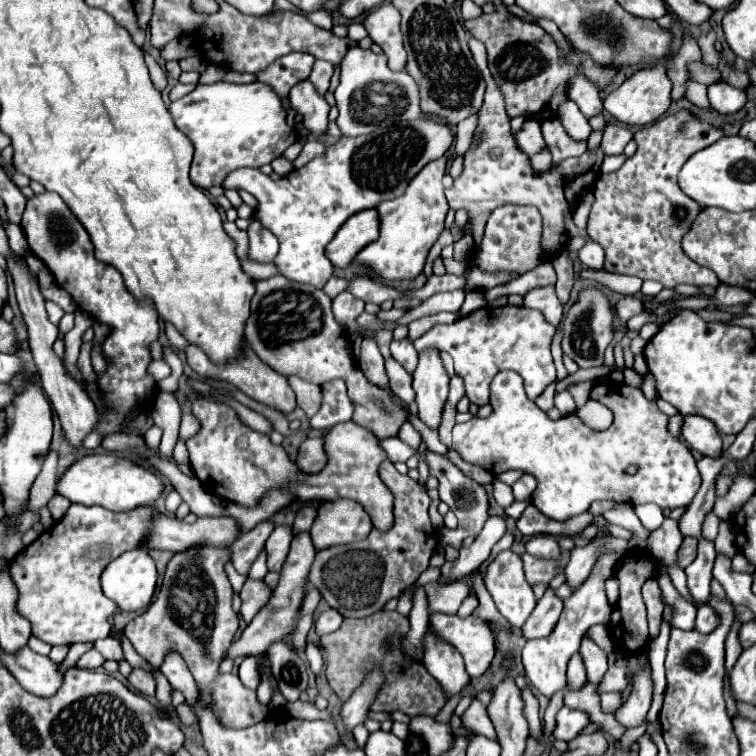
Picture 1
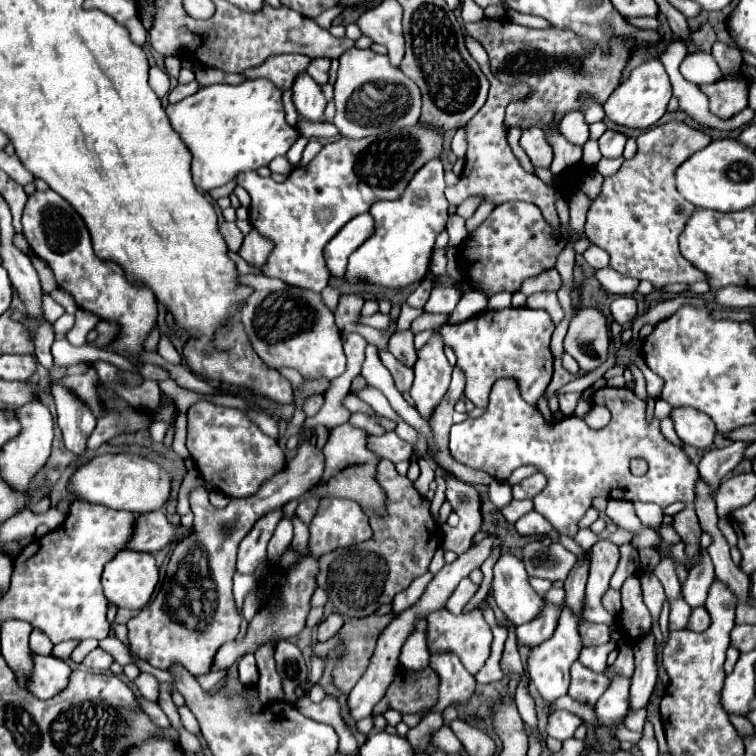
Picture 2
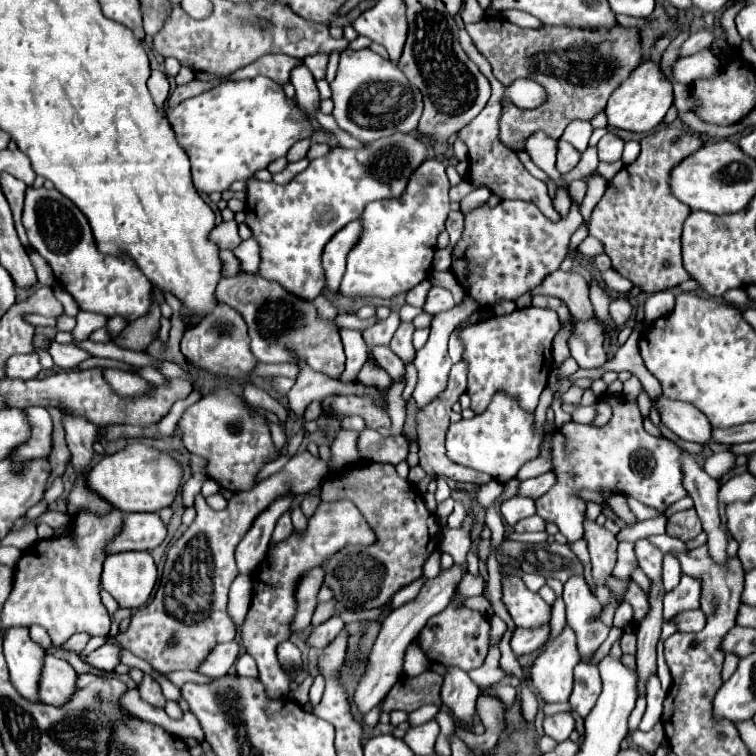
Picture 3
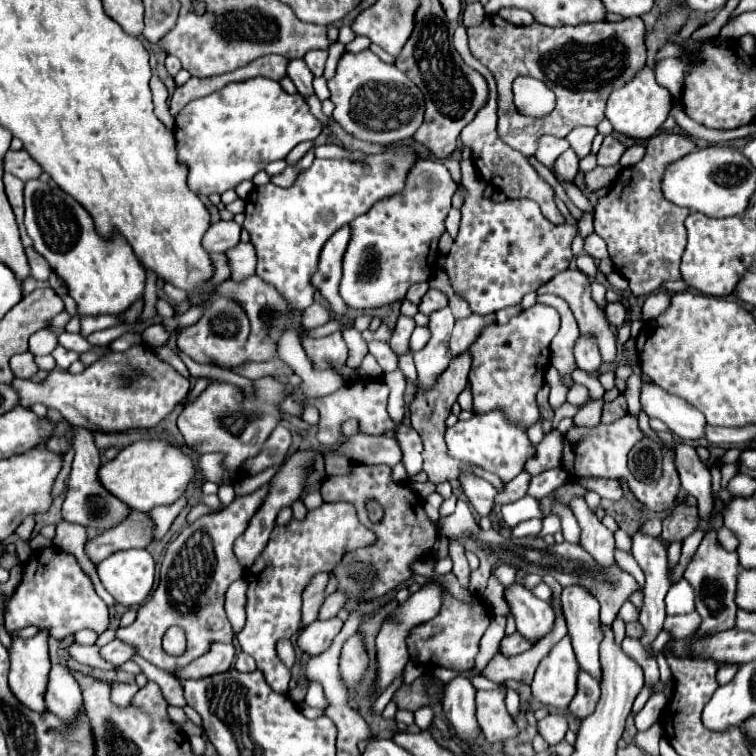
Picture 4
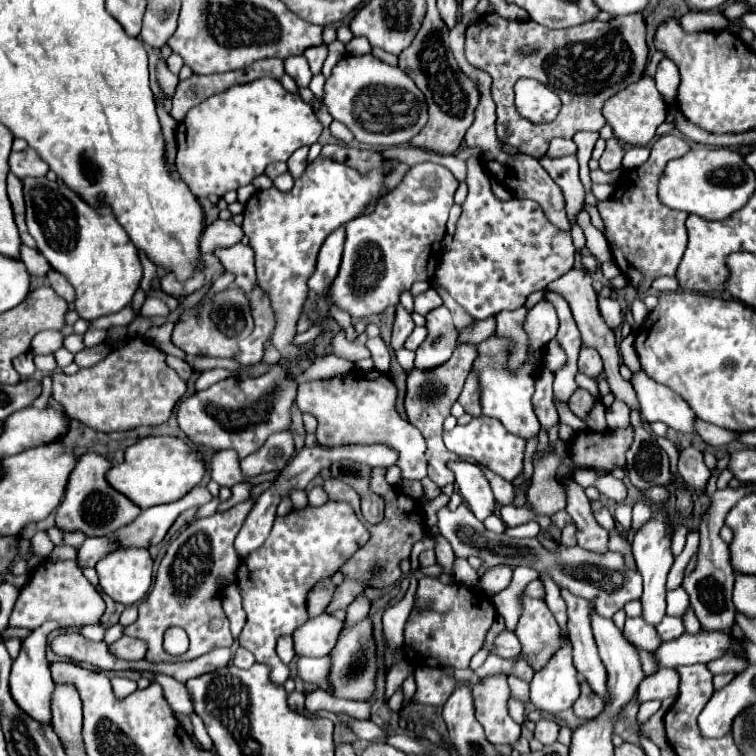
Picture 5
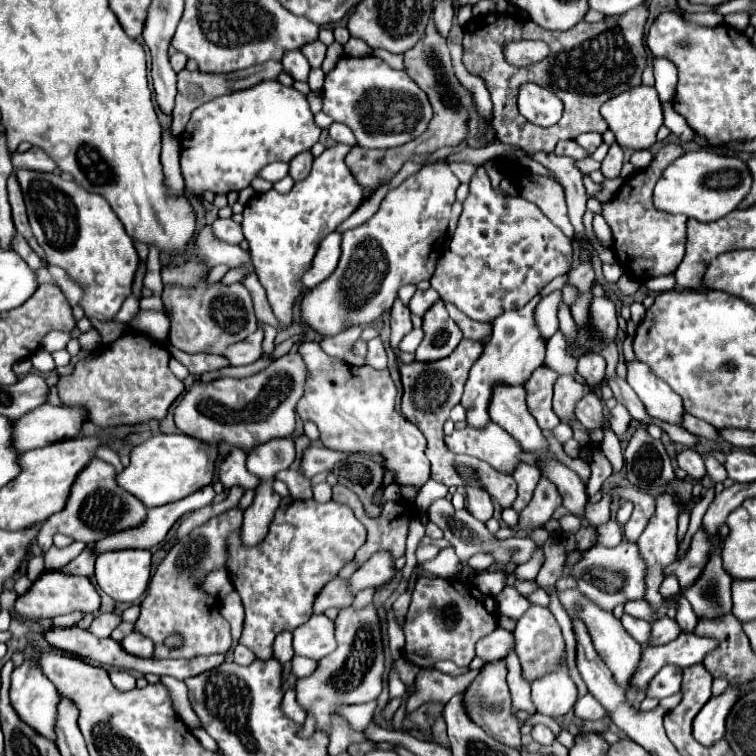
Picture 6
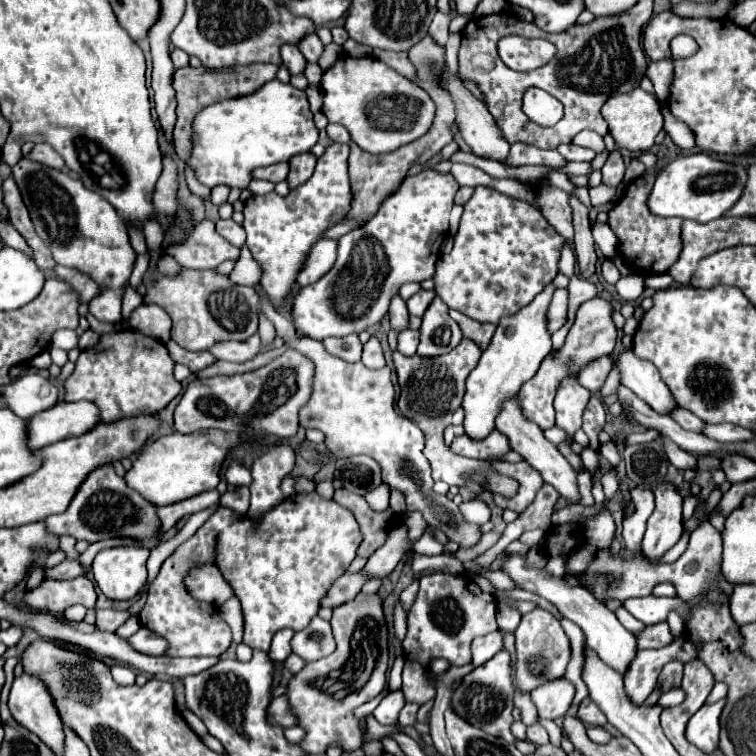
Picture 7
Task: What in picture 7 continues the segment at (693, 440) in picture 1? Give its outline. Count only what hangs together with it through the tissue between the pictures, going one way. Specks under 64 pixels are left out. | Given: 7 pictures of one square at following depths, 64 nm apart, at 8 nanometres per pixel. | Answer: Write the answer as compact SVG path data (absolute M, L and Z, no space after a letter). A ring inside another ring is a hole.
M624 350L618 354L616 368L620 370L622 386L632 390L654 410L668 414L668 410L676 406L676 402L672 402L670 390L664 386L658 368L652 362L638 358L632 350Z

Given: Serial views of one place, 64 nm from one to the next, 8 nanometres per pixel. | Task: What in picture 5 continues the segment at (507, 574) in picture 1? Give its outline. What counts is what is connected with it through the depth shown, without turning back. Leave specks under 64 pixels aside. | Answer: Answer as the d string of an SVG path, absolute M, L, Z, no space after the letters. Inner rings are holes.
M522 596L522 616L514 634L522 644L522 656L534 672L542 670L548 660L562 648L560 626L544 600Z

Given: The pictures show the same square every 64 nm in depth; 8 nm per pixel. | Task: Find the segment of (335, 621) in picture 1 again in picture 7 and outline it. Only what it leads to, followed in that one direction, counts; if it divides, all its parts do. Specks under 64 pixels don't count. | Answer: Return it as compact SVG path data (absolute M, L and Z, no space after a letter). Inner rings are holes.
M320 616L312 618L312 622L304 630L294 634L290 646L292 646L292 652L306 662L326 658L336 648L330 622L322 620Z

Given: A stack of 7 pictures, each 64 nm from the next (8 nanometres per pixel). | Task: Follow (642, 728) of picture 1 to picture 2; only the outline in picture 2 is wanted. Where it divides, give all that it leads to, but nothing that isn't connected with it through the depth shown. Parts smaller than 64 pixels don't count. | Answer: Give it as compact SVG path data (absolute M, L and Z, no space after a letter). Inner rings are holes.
M640 708L640 710L632 712L632 714L628 714L628 718L624 720L624 724L626 724L628 730L642 732L642 728L644 728L644 720L646 720L646 708Z

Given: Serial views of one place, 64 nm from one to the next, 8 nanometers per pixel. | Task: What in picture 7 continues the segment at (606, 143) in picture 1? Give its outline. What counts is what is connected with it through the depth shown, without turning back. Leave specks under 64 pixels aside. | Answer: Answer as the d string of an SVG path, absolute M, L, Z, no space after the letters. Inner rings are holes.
M614 150L614 152L610 152L610 156L602 168L602 184L616 188L622 182L622 176L624 176L624 162L622 162L620 152Z

